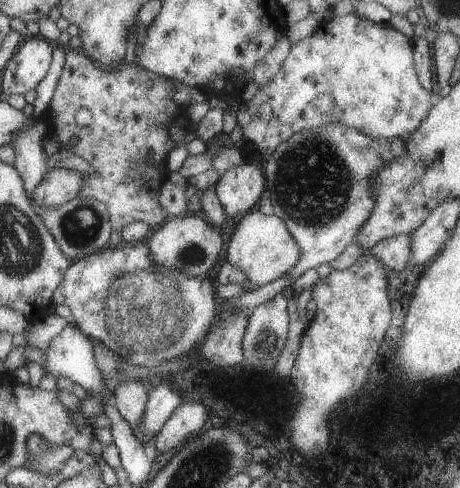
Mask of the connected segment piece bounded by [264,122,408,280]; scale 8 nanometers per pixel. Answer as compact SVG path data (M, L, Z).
M330 122L326 126L318 126L314 130L296 132L288 140L284 140L279 148L264 160L267 172L267 189L274 207L274 215L284 220L284 224L295 237L300 248L299 262L287 272L288 278L299 278L310 268L332 262L344 249L356 242L356 235L367 222L376 206L376 188L372 196L372 180L379 170L388 168L394 160L402 160L408 156L408 137L374 139L361 133L356 128L350 128L340 122Z

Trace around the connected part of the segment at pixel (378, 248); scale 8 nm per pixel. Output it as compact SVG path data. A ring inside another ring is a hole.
M411 233L399 234L395 237L380 240L380 243L374 244L367 253L374 256L376 260L380 260L382 264L386 264L388 268L400 272L408 266L408 260L412 258L410 244L412 244Z

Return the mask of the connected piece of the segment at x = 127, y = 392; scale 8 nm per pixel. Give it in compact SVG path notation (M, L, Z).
M136 380L124 382L115 393L116 403L133 428L138 428L148 402L148 387Z

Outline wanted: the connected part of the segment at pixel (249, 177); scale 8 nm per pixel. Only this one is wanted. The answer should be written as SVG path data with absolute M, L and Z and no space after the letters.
M243 162L226 170L215 190L229 218L244 216L262 196L264 174L256 162Z

